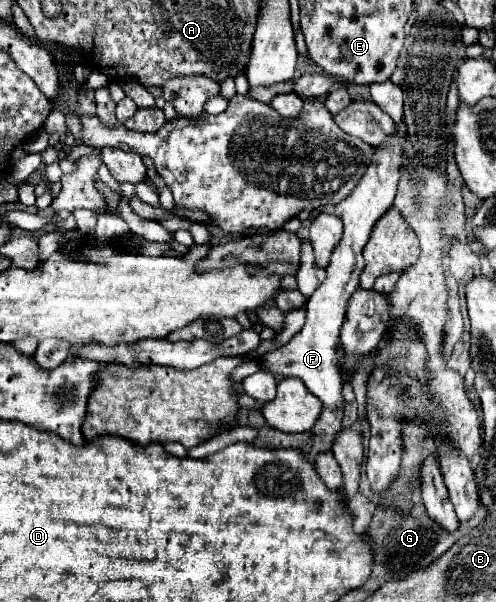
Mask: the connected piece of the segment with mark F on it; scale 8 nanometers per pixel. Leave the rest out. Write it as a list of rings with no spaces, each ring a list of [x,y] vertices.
[[[397,124],[397,130],[393,138],[385,140],[385,144],[379,144],[375,148],[373,160],[369,162],[369,168],[365,176],[359,180],[359,184],[353,188],[353,192],[339,204],[325,205],[319,208],[320,212],[337,214],[343,218],[345,232],[341,238],[341,244],[333,252],[329,266],[327,266],[327,276],[313,292],[313,296],[307,300],[307,320],[301,332],[297,332],[289,344],[279,346],[275,350],[269,350],[261,356],[257,356],[257,362],[261,368],[274,376],[277,381],[287,377],[299,378],[303,384],[309,388],[311,394],[315,394],[325,406],[337,408],[343,406],[343,396],[341,396],[341,372],[337,368],[337,344],[339,344],[339,332],[345,322],[345,310],[347,310],[347,300],[359,286],[359,274],[363,270],[363,246],[369,240],[369,234],[375,226],[375,222],[391,208],[397,184],[401,178],[401,166],[403,166],[403,142],[407,138],[407,128],[405,124]]]

